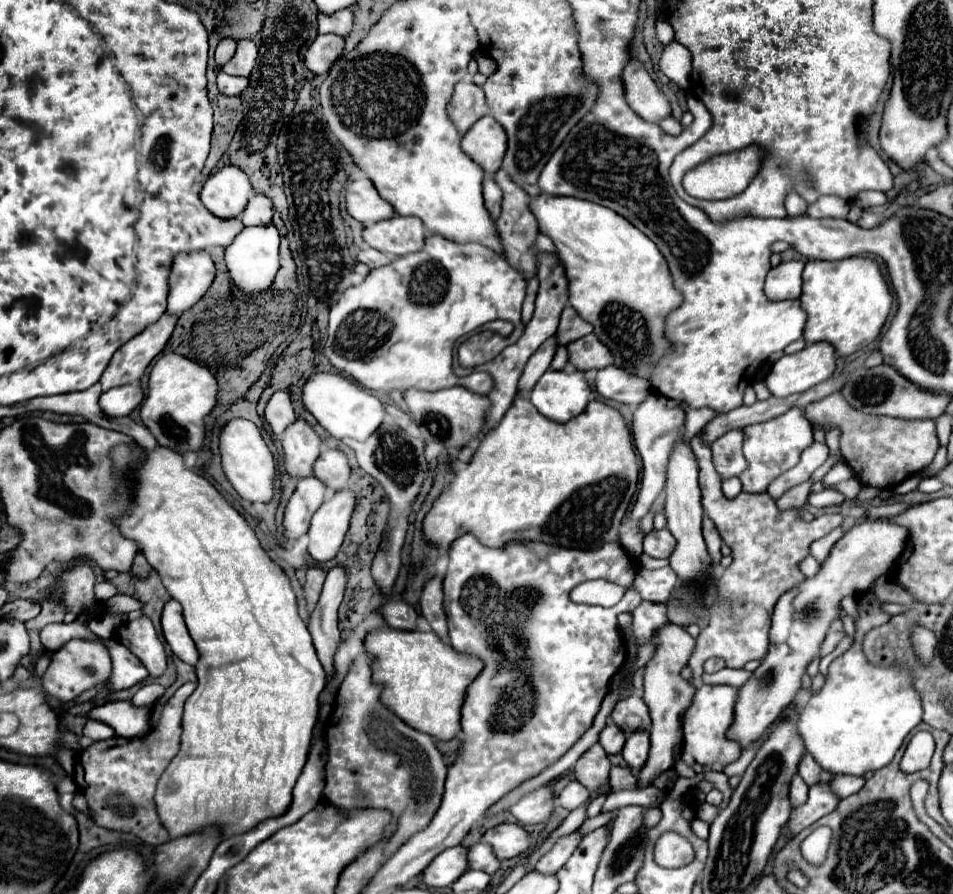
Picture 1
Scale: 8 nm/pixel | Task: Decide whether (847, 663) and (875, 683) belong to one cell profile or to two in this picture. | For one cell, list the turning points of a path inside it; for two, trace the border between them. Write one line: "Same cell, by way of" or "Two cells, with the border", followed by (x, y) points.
Same cell, by way of (861, 678)

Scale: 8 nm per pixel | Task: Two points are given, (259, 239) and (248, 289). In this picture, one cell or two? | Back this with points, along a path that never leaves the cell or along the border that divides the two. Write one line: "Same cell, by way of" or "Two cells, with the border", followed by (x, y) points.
Same cell, by way of (248, 264)

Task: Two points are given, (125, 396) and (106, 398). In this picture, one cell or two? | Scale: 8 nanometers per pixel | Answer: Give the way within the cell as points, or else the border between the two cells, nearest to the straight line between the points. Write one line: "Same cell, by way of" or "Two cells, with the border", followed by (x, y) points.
Same cell, by way of (115, 401)

